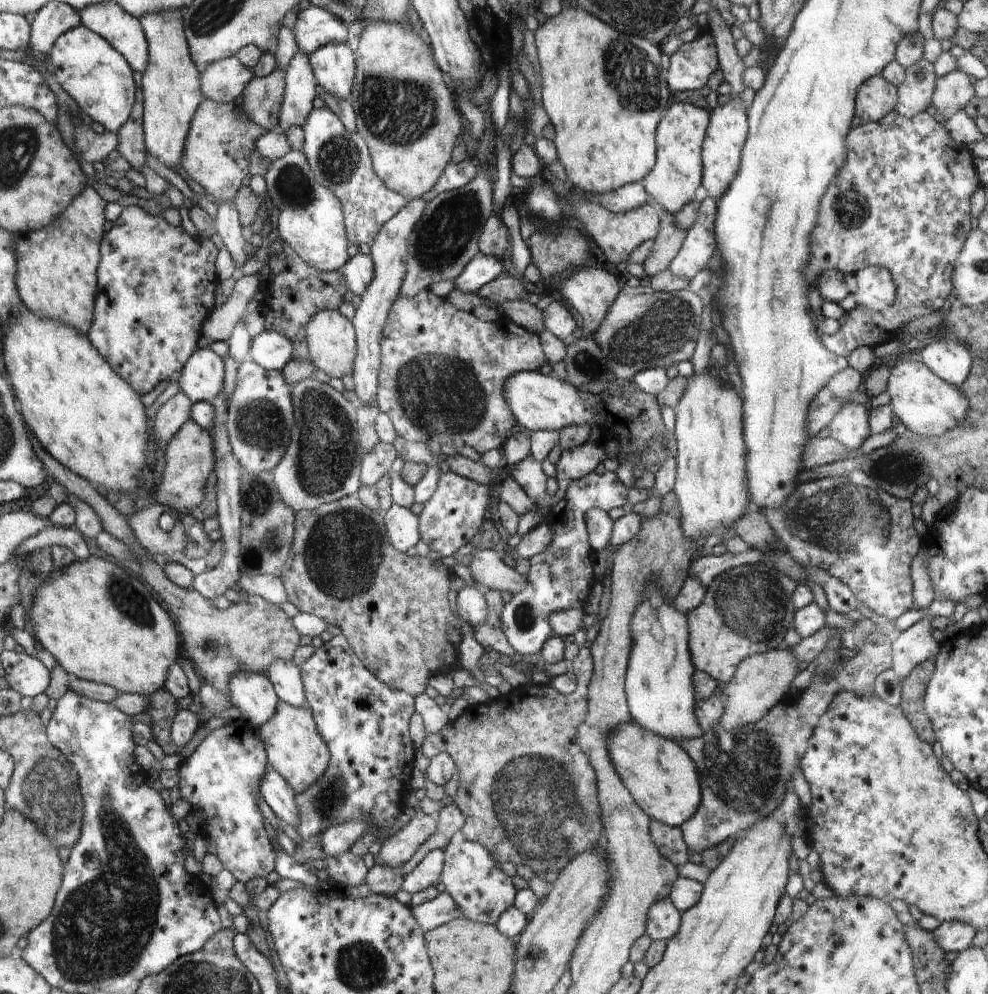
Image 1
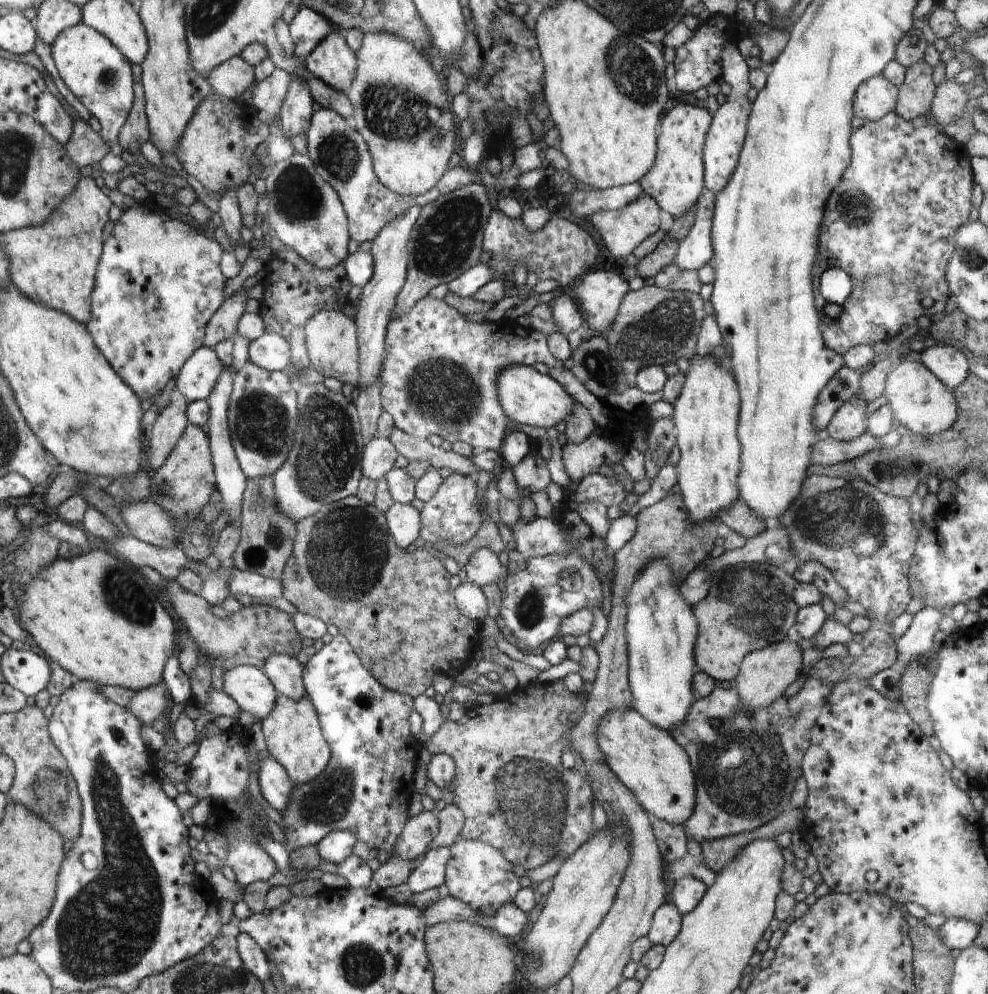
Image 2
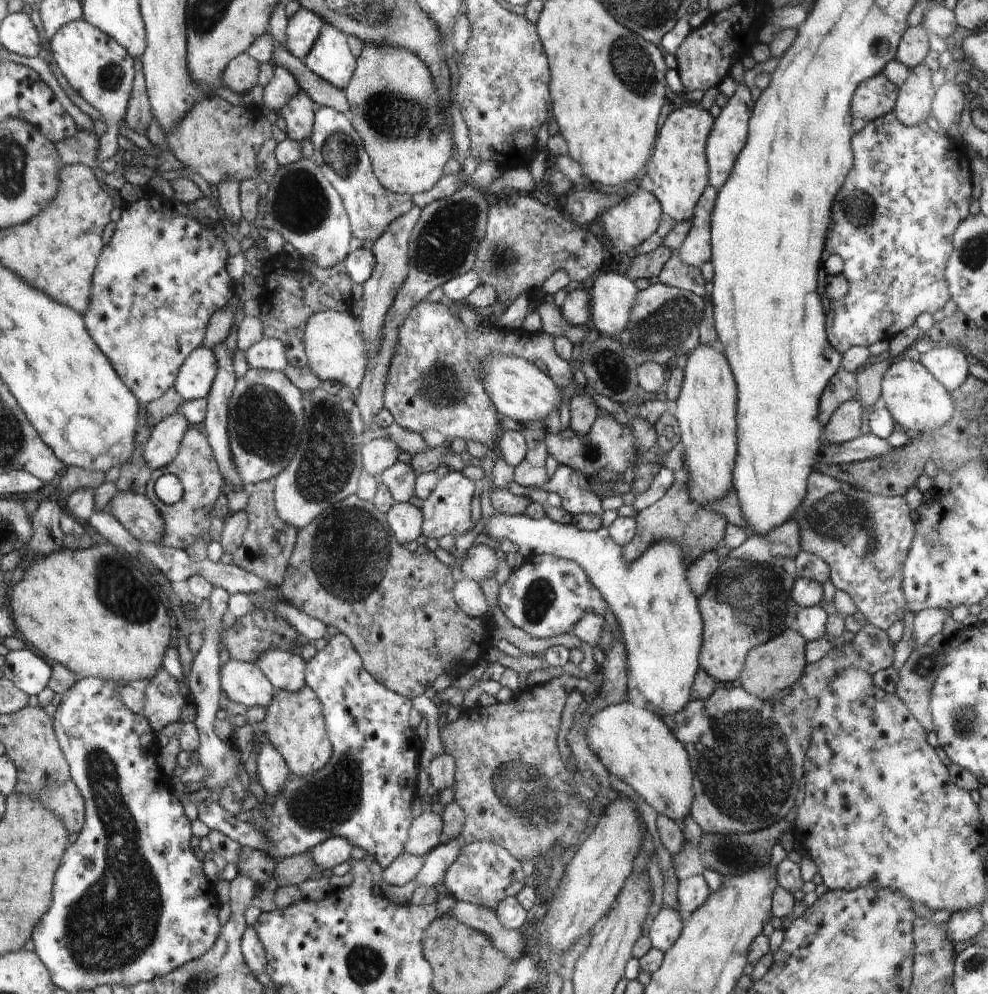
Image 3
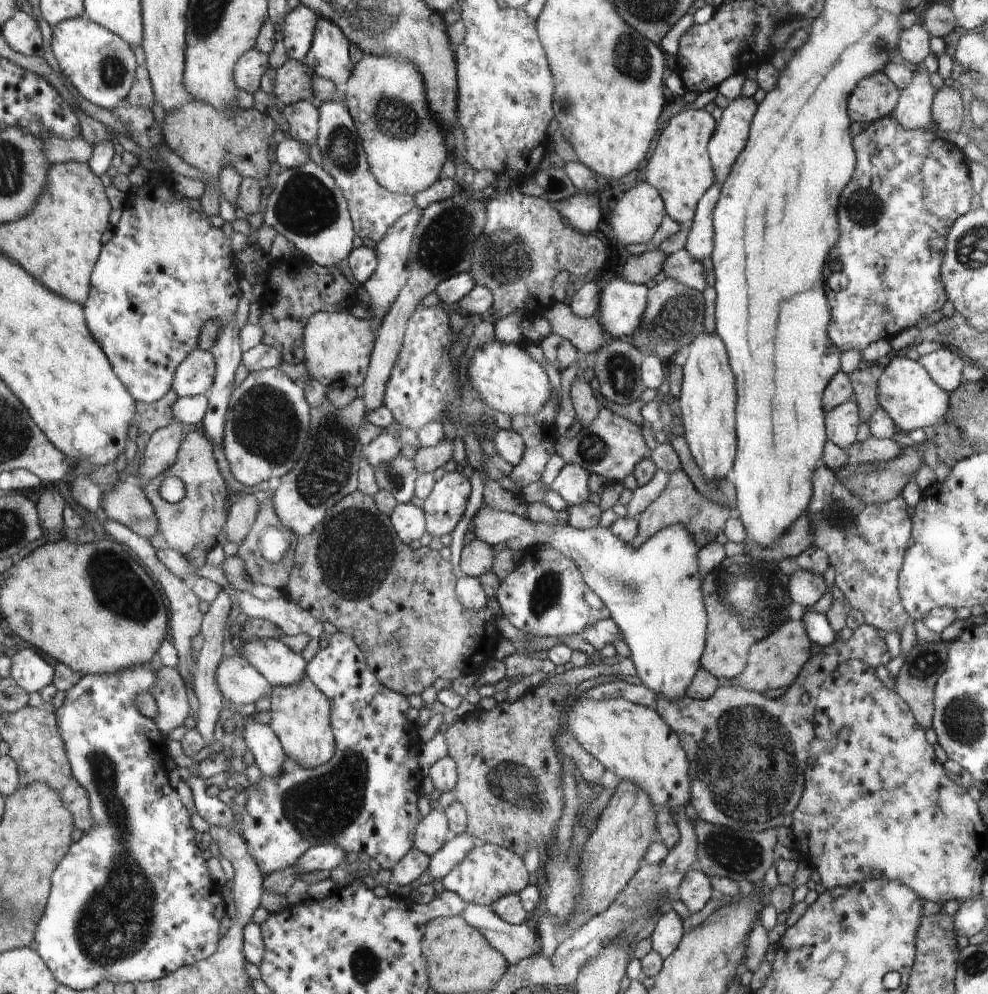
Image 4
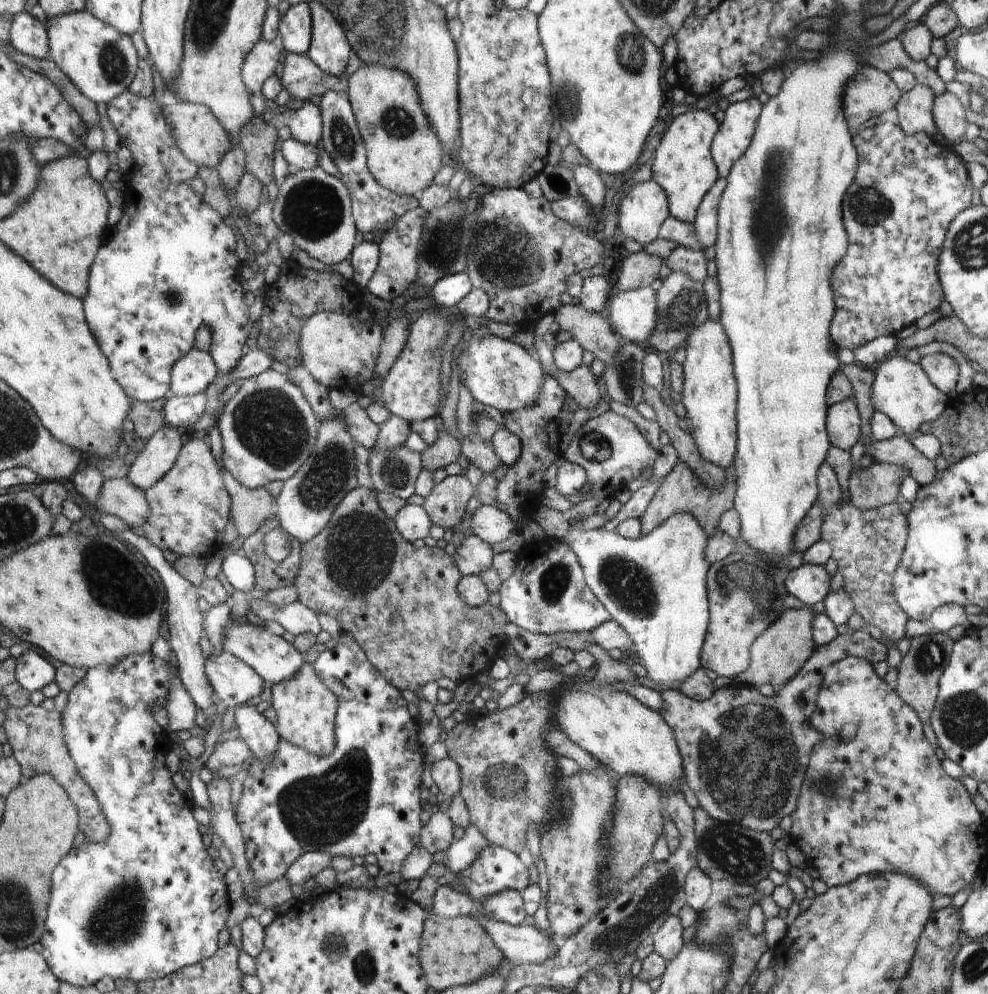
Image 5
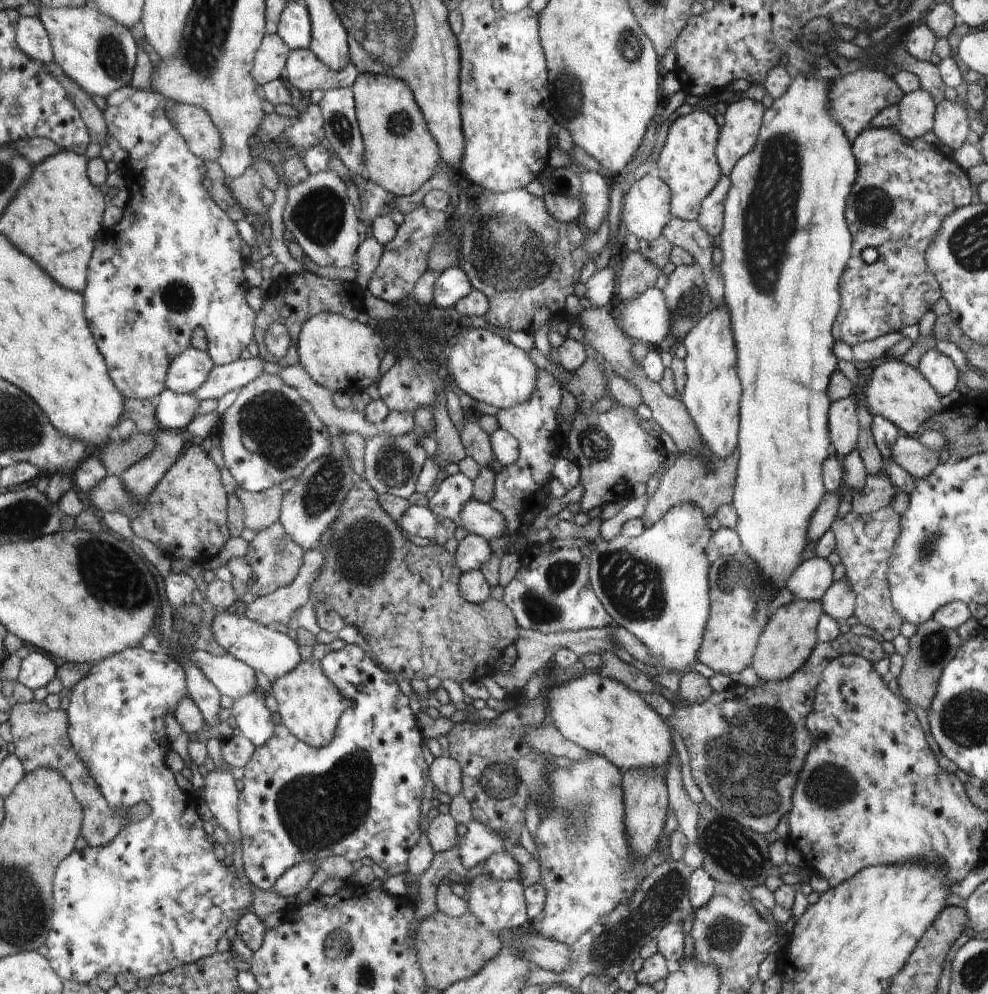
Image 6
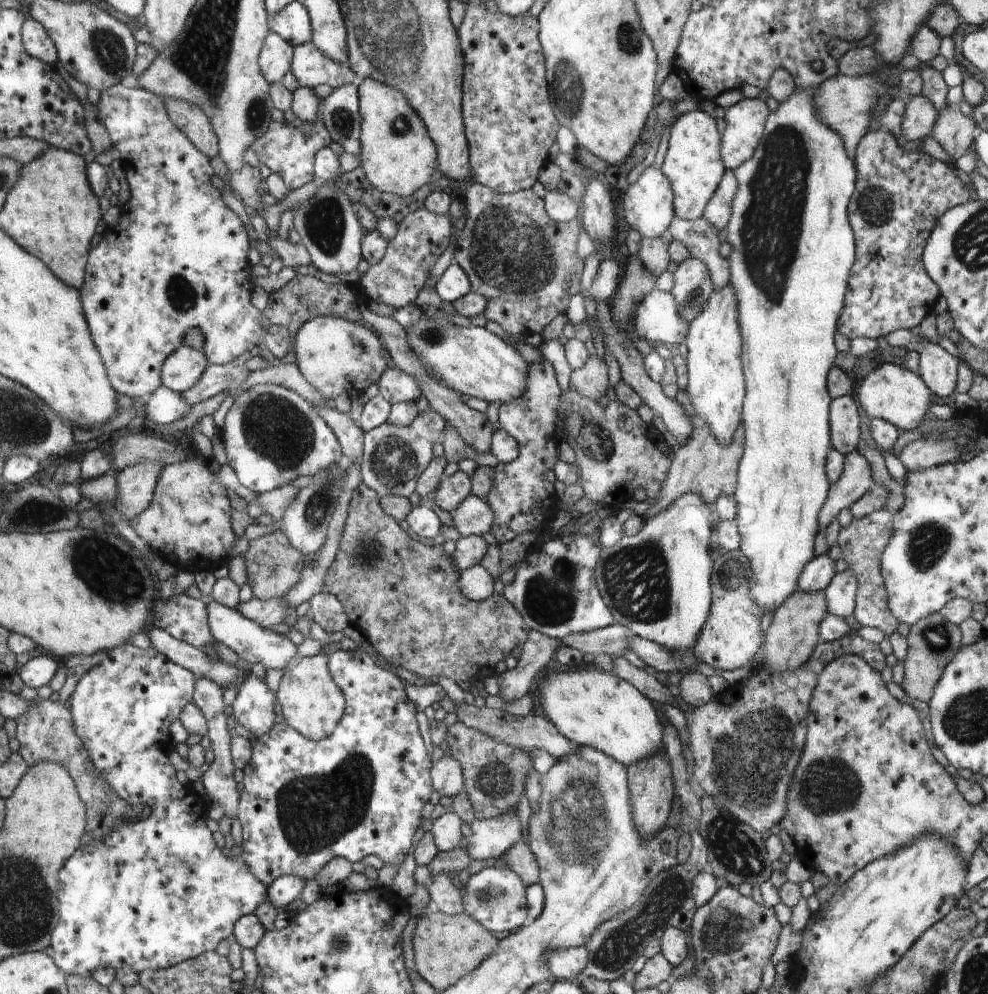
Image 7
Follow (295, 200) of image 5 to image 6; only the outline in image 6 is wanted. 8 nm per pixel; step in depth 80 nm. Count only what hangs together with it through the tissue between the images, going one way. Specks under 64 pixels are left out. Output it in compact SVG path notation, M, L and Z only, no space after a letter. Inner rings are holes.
M333 171L310 173L301 183L287 192L282 214L285 230L290 230L304 254L319 266L348 268L354 262L354 254L360 248L358 216L348 200L346 186Z

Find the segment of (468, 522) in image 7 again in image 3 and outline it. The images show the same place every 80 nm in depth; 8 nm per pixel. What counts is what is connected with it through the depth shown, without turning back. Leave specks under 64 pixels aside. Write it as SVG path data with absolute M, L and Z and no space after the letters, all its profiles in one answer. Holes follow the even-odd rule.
M496 514L491 516L485 529L488 536L502 542L510 540L518 546L525 558L529 554L554 555L577 562L608 603L621 628L621 636L628 654L628 676L631 686L636 687L647 700L648 710L660 718L684 709L692 697L692 686L699 671L699 656L702 650L704 623L698 604L698 595L693 591L687 579L688 569L685 562L685 550L676 541L658 541L650 545L638 558L627 561L623 548L614 541L606 527L587 531L575 527L572 523L561 525L547 516L533 519L526 515Z

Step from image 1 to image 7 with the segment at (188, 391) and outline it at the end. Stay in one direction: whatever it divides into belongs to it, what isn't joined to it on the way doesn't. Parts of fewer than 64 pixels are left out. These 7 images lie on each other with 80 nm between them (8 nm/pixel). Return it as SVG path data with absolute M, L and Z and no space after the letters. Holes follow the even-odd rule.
M179 346L161 366L161 384L182 394L204 376L209 361L200 350Z

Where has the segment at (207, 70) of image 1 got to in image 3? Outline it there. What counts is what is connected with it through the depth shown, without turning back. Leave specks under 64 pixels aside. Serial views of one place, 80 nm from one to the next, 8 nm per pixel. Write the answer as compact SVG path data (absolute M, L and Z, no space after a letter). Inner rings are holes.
M239 54L229 62L223 75L223 86L244 95L258 84L260 68L261 63L252 55Z

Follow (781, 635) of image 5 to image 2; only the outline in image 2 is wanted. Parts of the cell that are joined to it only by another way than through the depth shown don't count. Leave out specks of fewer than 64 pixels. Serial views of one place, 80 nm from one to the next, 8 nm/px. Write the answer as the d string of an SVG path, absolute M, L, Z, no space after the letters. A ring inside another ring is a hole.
M787 636L777 644L775 642L774 645L748 654L742 661L740 672L732 684L743 700L740 704L742 710L746 710L748 705L755 709L762 709L772 704L774 698L784 694L788 684L798 680L800 670L802 670L802 650L798 643L788 639Z

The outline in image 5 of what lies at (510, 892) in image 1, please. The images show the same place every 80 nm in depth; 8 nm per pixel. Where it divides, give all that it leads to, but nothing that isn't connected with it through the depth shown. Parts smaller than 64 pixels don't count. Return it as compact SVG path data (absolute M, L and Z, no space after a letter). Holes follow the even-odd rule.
M498 845L488 846L476 861L461 873L464 881L455 879L459 890L466 888L475 904L480 904L491 894L528 888L528 868L520 862L514 851Z

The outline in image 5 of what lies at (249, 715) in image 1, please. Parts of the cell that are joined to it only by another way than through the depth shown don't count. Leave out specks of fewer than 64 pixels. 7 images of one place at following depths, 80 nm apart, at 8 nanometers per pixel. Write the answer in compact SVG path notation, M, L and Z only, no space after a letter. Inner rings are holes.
M228 651L207 656L205 673L218 700L227 708L235 708L261 694L263 678L243 660Z

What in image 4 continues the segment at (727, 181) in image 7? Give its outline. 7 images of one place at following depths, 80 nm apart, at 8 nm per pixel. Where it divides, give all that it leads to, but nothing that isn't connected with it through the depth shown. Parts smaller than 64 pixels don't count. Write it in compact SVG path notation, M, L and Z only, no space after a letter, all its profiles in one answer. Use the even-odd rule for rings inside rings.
M718 183L706 192L697 208L694 224L688 228L685 247L698 260L711 256L714 242L713 212L721 195L722 185Z

